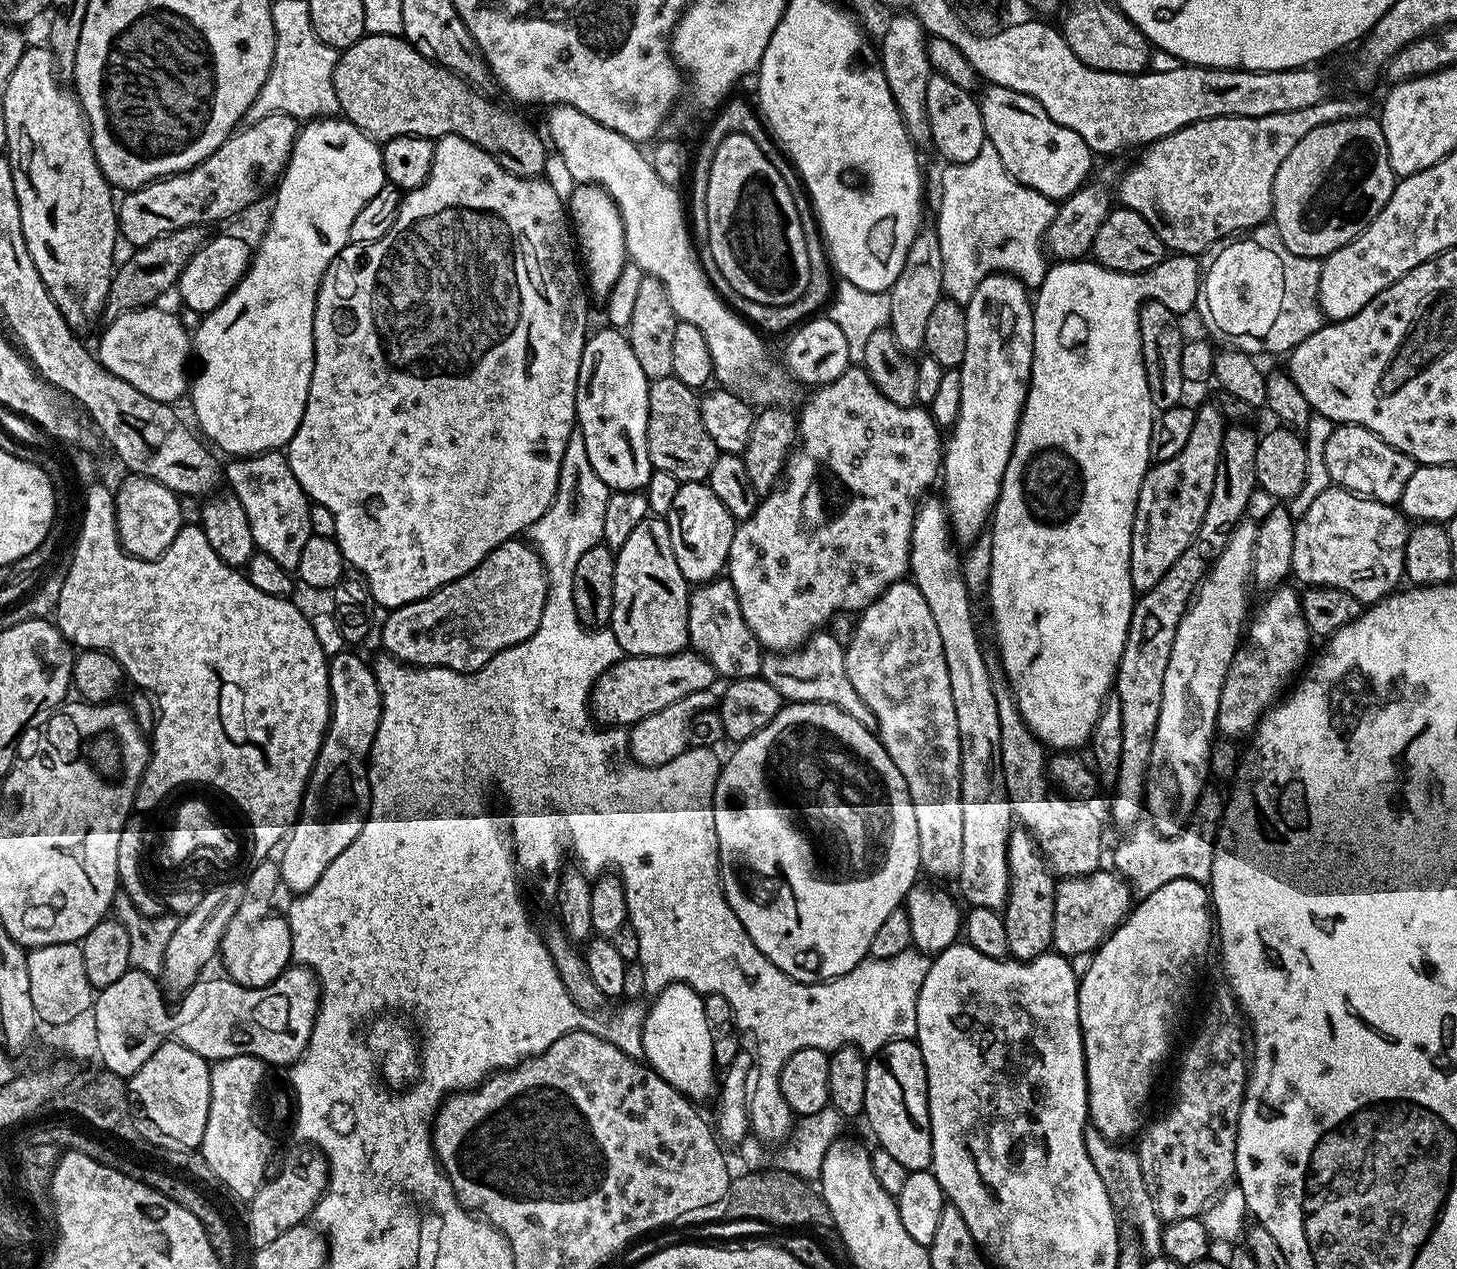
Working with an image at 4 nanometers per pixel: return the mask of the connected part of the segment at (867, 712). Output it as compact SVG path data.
M821 630L812 636L808 641L790 652L774 652L764 656L764 661L760 667L760 675L764 677L766 682L770 682L770 686L774 686L774 690L778 690L778 694L785 701L791 702L793 705L815 704L817 706L831 706L842 710L850 718L854 718L856 723L864 727L864 731L876 732L876 719L874 714L866 702L862 702L862 698L858 698L858 690L854 690L854 686L850 686L850 678L846 674L846 658L844 657L845 645L839 644L834 637L828 633L828 630Z

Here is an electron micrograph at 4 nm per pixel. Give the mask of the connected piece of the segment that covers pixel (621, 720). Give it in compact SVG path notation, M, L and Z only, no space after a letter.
M695 650L669 656L625 655L596 679L590 697L592 719L601 726L631 726L690 694L709 691L717 680L710 662Z

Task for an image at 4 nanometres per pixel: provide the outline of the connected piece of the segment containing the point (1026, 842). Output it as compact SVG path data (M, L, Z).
M1013 827L1008 836L1008 901L1002 909L1011 959L1033 960L1052 948L1056 885L1054 873L1036 847L1035 838L1024 828Z

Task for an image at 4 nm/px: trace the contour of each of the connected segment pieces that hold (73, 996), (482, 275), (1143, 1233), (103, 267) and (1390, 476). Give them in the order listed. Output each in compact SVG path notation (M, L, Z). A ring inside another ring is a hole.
M79 943L47 944L28 952L30 966L30 995L34 1001L39 1023L60 1024L69 1022L82 1011L93 1007L94 989L86 978L86 962L82 962Z
M441 136L435 141L435 145L434 162L430 166L430 174L426 178L426 182L420 188L413 188L403 193L400 209L394 218L394 226L390 226L390 230L386 230L386 234L382 238L369 244L351 242L347 244L333 258L332 265L328 267L322 278L314 310L314 374L310 378L310 394L306 398L306 410L302 414L302 422L298 426L294 438L286 446L286 455L290 462L290 470L294 470L294 478L298 478L302 490L312 504L326 506L326 510L330 510L330 514L334 514L336 544L342 550L345 561L351 567L353 564L356 567L353 569L368 581L372 597L384 610L401 608L410 602L426 598L442 586L462 578L470 570L474 570L474 566L482 563L499 544L527 533L528 527L534 522L538 522L538 518L542 518L542 514L546 514L546 510L552 505L552 499L558 490L558 474L562 466L562 454L566 454L566 442L577 427L576 383L578 382L584 341L590 335L590 327L588 328L589 297L586 295L586 284L582 279L582 268L578 263L578 252L574 247L574 233L570 227L565 201L560 200L558 194L554 194L554 190L544 179L527 180L521 176L510 174L493 156L486 154L486 150L474 146L474 142L466 142L466 138Z
M1089 1124L1084 1128L1083 1140L1086 1142L1086 1152L1102 1180L1113 1203L1121 1210L1126 1210L1129 1223L1135 1228L1142 1249L1145 1253L1159 1253L1161 1248L1162 1221L1154 1210L1152 1196L1146 1190L1142 1178L1140 1160L1133 1149L1124 1149L1113 1141L1105 1139L1097 1127Z
M25 47L22 58L18 66L14 66L14 74L2 85L4 92L4 112L2 118L6 122L6 138L2 142L6 149L6 155L10 162L10 174L14 178L14 194L18 194L18 210L22 218L22 234L26 238L26 250L30 250L30 258L34 258L34 266L38 266L38 274L58 310L66 318L68 325L73 330L88 328L96 319L101 319L104 305L107 302L107 292L110 290L111 280L114 273L114 263L112 255L116 252L116 240L118 241L118 204L112 195L114 189L109 184L108 179L102 174L102 170L96 161L96 155L92 149L92 139L88 133L88 121L84 119L84 111L80 108L80 102L76 98L76 93L71 87L63 88L61 77L58 75L56 65L52 62L52 54L47 47L32 48Z
M1336 424L1326 443L1325 462L1332 484L1359 496L1395 505L1410 482L1410 474L1417 468L1415 460L1402 454L1394 446L1382 442L1378 434L1357 424Z

